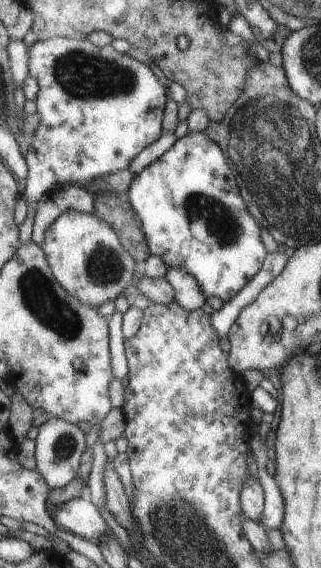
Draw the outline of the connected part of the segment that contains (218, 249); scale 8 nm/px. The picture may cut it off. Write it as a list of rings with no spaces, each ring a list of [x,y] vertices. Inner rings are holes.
[[[187,132],[183,138],[176,140],[162,156],[156,158],[151,164],[148,164],[140,174],[134,175],[126,193],[126,200],[128,201],[128,209],[133,210],[141,221],[140,225],[143,229],[143,236],[147,243],[149,255],[158,256],[167,268],[181,267],[183,270],[186,270],[197,281],[198,287],[201,289],[205,299],[212,296],[219,298],[222,303],[227,302],[261,268],[267,253],[264,252],[264,246],[262,246],[262,240],[260,240],[259,225],[253,219],[253,216],[249,214],[248,208],[241,198],[233,172],[229,170],[229,164],[226,163],[224,151],[212,139],[208,139],[203,132]]]

